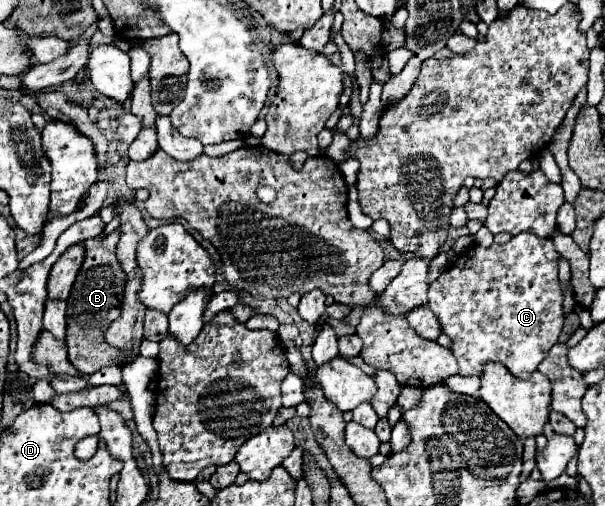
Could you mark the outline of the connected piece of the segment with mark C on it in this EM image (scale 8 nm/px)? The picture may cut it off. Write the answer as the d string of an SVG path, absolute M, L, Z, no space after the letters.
M520 233L504 245L472 245L430 285L428 307L438 315L442 331L452 339L452 353L460 365L460 375L480 375L486 361L500 361L518 379L530 379L544 355L556 345L562 333L562 287L558 281L558 251L552 239Z

